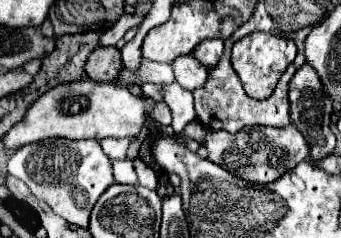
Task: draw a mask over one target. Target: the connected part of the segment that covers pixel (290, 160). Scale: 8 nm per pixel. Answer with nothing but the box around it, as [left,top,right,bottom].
[203,127,309,185]

